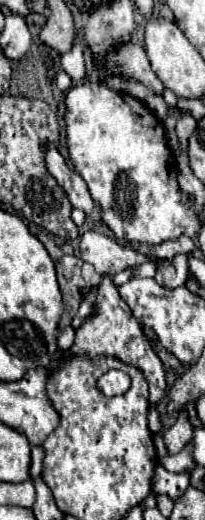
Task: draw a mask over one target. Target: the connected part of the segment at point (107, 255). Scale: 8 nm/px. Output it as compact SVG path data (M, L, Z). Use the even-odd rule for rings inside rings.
M86 231L80 237L80 259L92 263L100 275L116 273L128 267L138 267L150 257L140 255L136 249L128 249L98 231Z

